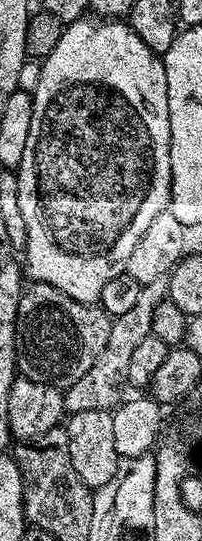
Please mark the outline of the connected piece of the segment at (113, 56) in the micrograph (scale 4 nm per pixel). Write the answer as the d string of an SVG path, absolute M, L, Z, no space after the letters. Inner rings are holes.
M81 18L73 22L73 24L65 27L62 38L58 38L58 46L54 46L54 50L44 57L40 69L42 70L42 78L38 78L38 90L32 93L32 117L30 118L30 135L26 137L26 150L22 154L22 162L16 172L18 178L18 202L22 209L22 219L26 221L26 246L22 250L23 259L26 261L26 272L32 275L33 281L49 284L54 286L56 291L65 292L71 300L77 300L83 304L96 304L100 299L102 290L106 287L106 282L110 282L110 278L118 278L122 274L122 266L127 265L128 255L133 252L136 245L136 238L141 237L144 233L144 226L149 225L154 216L168 211L168 201L170 199L170 171L168 168L168 135L170 134L170 102L166 92L166 70L164 69L163 59L157 53L152 52L146 46L146 42L142 42L142 38L138 38L138 34L134 34L134 30L128 27L124 22L97 22L95 19Z

